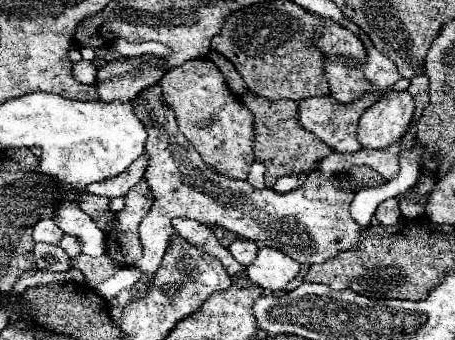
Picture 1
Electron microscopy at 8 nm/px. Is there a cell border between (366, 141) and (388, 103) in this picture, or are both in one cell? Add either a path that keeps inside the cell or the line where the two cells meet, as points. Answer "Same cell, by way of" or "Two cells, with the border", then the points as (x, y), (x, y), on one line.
Same cell, by way of (374, 133)

